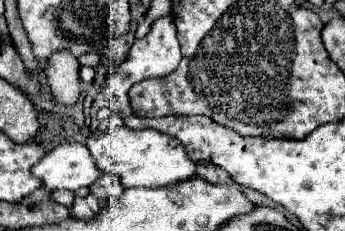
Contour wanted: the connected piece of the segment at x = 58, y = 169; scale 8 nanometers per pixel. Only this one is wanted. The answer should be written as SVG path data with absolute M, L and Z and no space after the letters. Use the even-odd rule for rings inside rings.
M67 142L67 144L59 144L57 148L53 148L51 152L45 154L45 158L33 166L33 174L37 178L41 178L43 188L55 192L55 190L79 190L81 186L91 186L99 176L103 176L103 172L95 166L89 150L85 144L81 142Z

